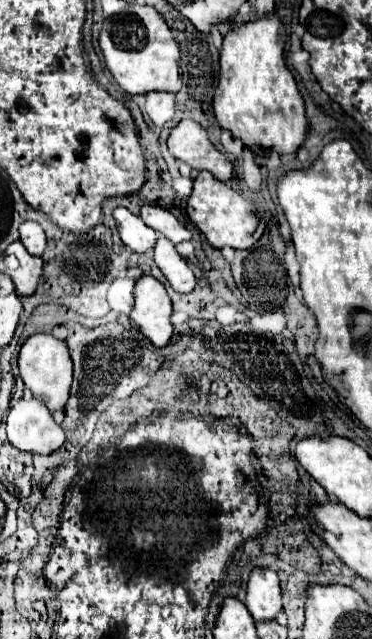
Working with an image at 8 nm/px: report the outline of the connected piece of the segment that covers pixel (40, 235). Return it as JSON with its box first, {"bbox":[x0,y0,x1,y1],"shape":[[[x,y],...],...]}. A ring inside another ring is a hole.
{"bbox":[19,221,47,255],"shape":[[[25,221],[21,227],[19,227],[19,233],[21,233],[21,241],[25,245],[25,249],[31,253],[31,255],[43,255],[45,247],[47,247],[47,241],[45,241],[45,233],[41,229],[41,225],[33,223],[33,221]]]}

